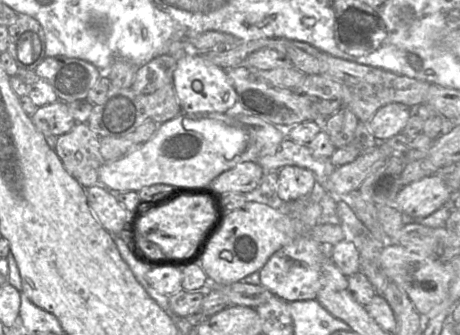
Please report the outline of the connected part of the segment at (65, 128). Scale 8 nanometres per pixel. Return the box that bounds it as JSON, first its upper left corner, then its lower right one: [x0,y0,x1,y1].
[31,101,76,136]

